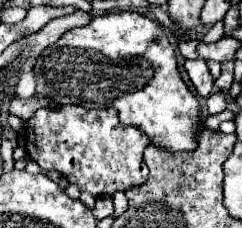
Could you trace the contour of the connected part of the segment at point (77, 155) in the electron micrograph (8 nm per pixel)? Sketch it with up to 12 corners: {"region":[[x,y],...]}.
{"region":[[37,110],[27,154],[93,198],[141,186],[117,110]]}

